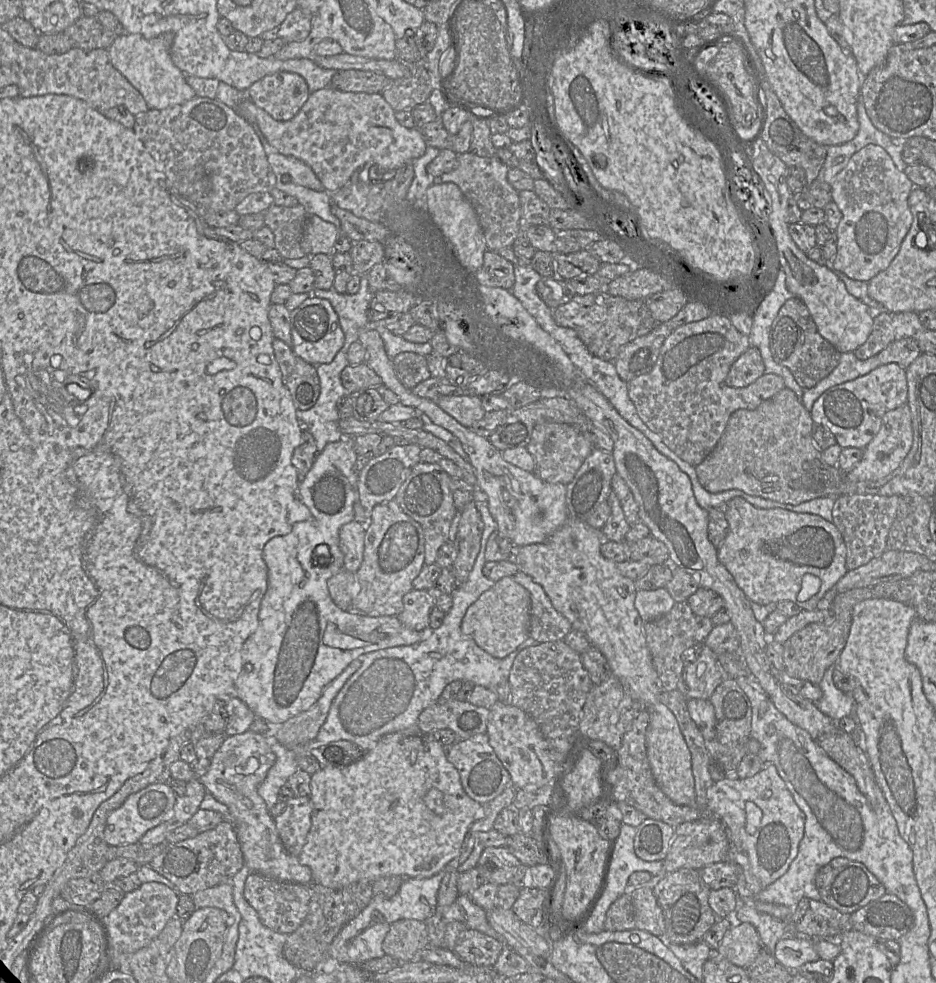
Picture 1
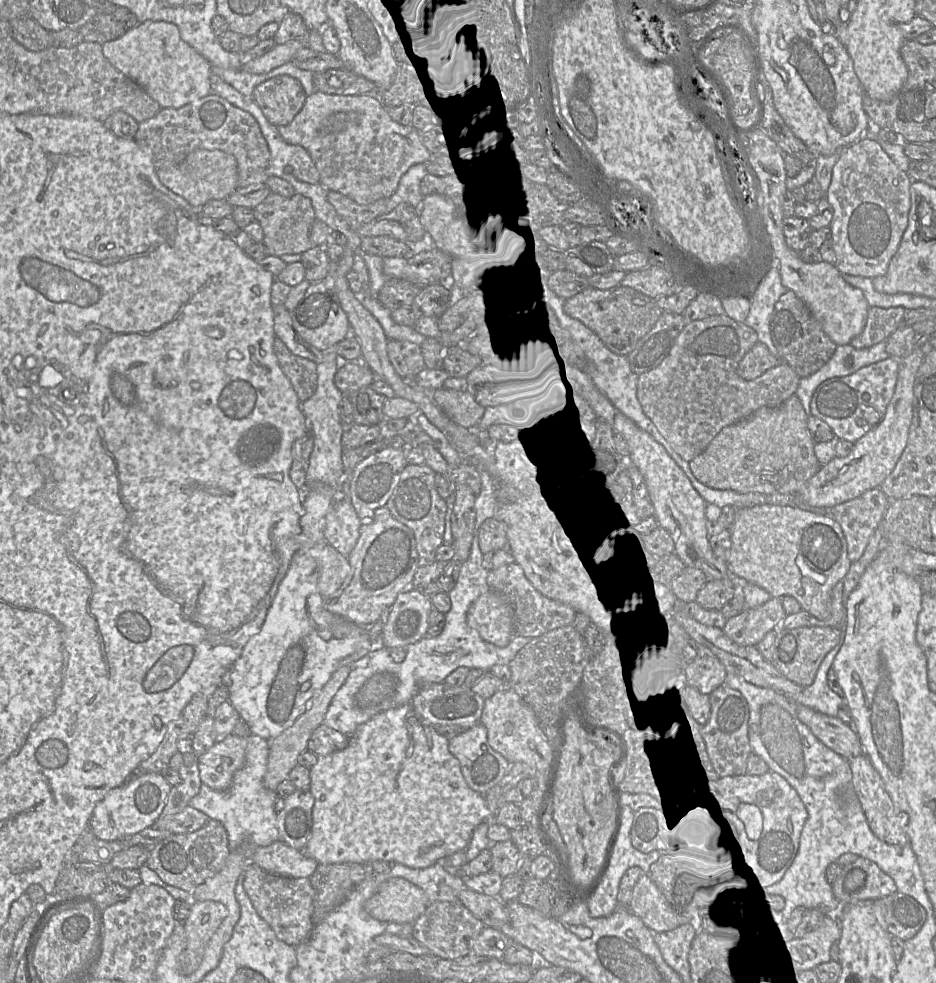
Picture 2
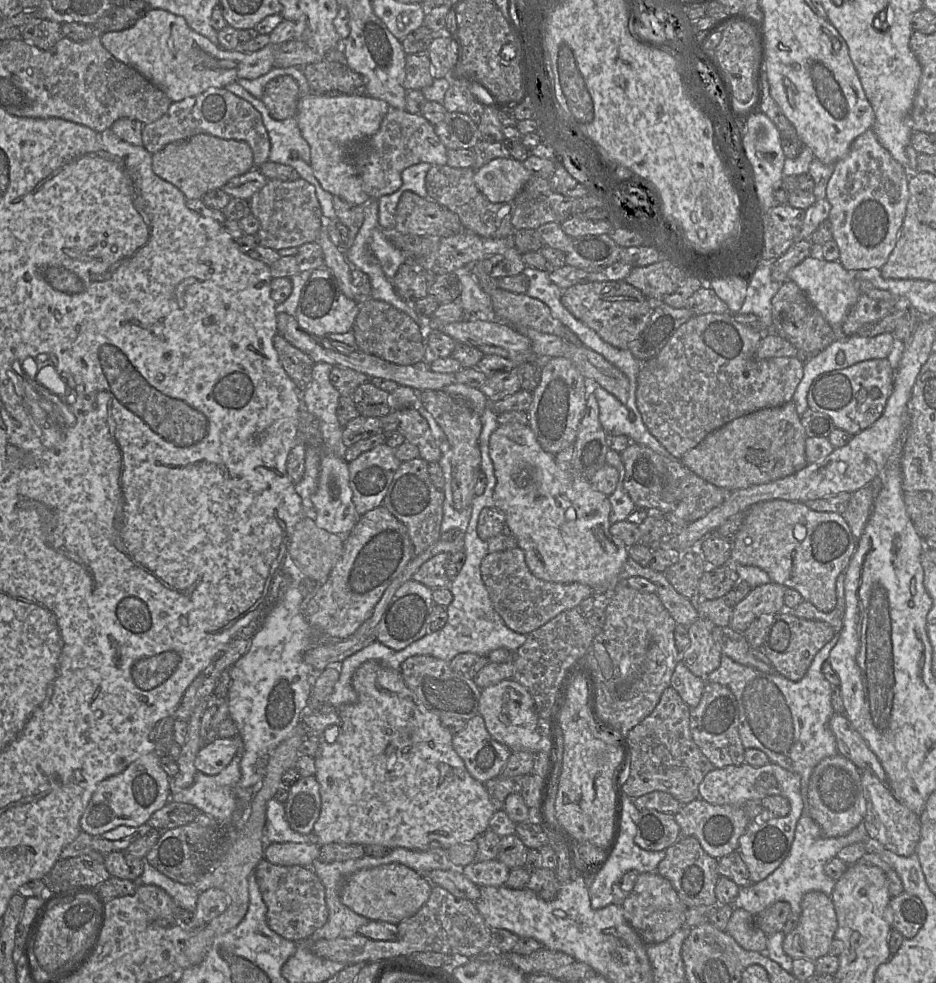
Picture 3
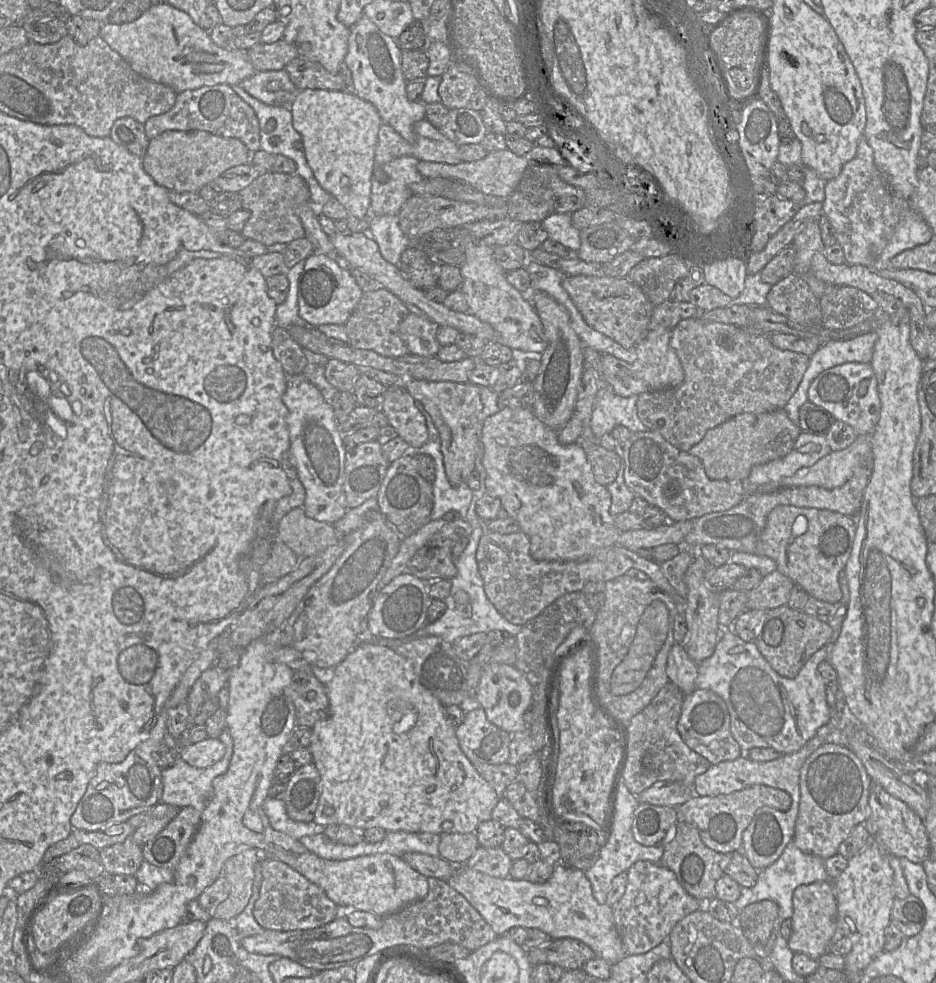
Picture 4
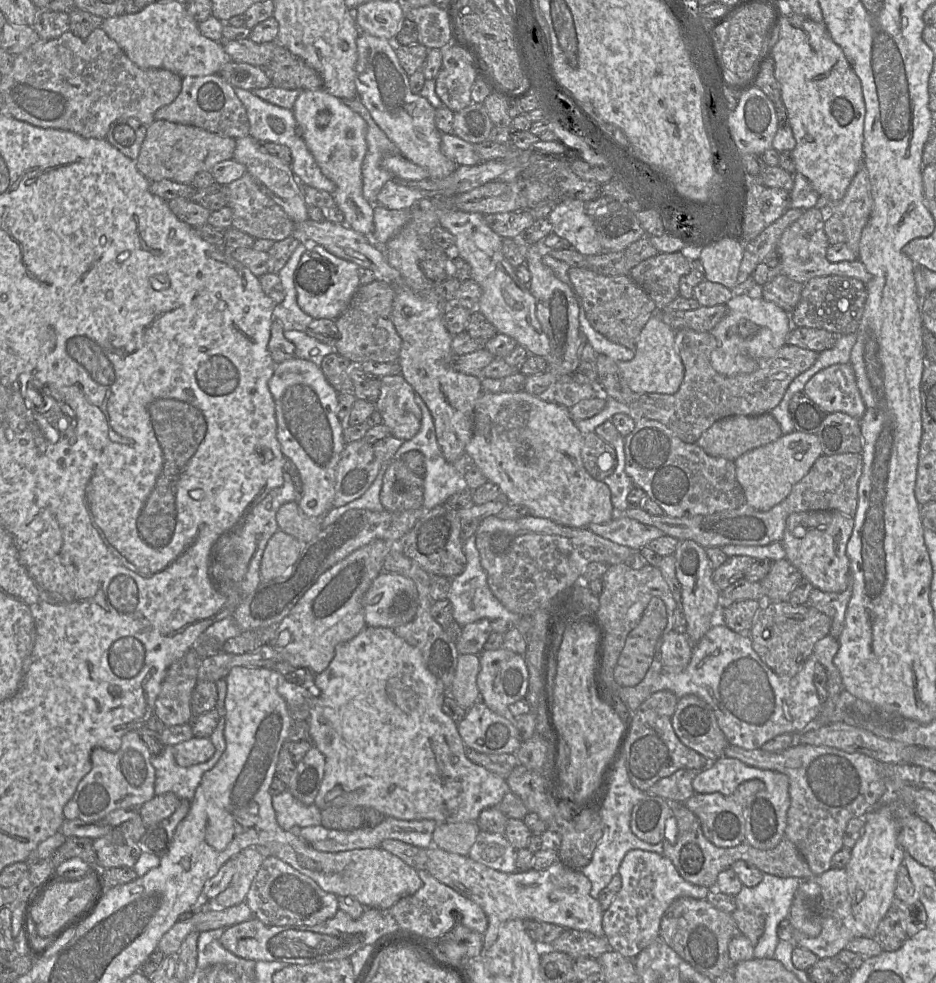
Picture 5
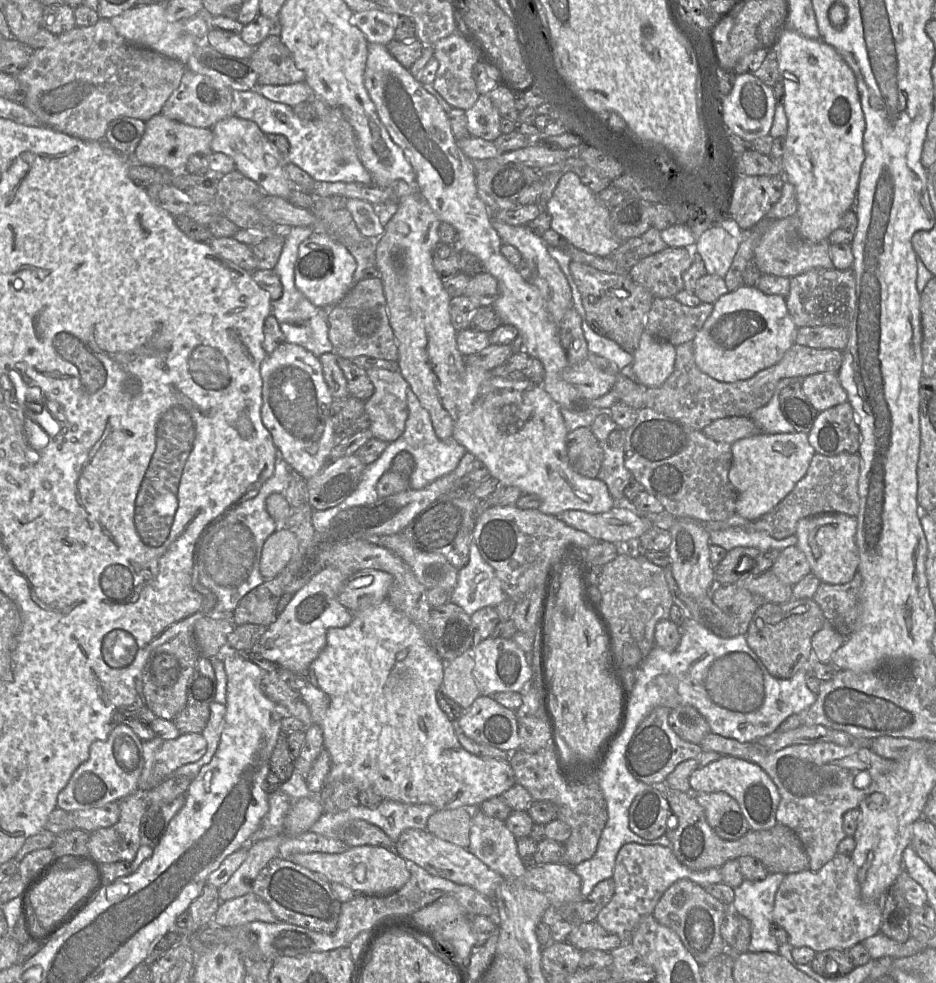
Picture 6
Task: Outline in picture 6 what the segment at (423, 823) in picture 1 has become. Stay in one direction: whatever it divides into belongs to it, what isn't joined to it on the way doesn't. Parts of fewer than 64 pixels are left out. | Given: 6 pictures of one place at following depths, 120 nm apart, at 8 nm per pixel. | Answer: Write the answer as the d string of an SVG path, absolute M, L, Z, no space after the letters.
M387 599L383 600L382 602L365 608L360 611L353 611L354 617L351 623L343 628L330 628L326 633L326 645L324 649L320 652L318 657L310 664L306 671L307 675L307 684L303 687L300 691L301 699L306 703L308 706L312 722L319 725L323 731L323 740L324 740L324 747L329 752L331 757L331 769L327 776L327 781L341 781L341 782L352 782L356 785L358 791L363 789L371 788L375 793L380 795L383 799L389 799L405 804L429 804L434 806L437 810L450 810L456 809L459 807L480 807L480 805L493 797L502 796L504 792L508 789L513 787L516 784L516 779L514 775L514 771L510 765L510 762L507 760L498 760L495 758L489 757L478 757L473 754L467 752L462 745L460 744L459 740L456 736L456 725L453 723L448 716L441 710L439 705L436 701L436 691L442 685L443 681L443 671L444 671L444 661L438 656L438 654L433 651L423 639L421 633L419 632L418 628L413 624L413 622L402 612L396 610Z

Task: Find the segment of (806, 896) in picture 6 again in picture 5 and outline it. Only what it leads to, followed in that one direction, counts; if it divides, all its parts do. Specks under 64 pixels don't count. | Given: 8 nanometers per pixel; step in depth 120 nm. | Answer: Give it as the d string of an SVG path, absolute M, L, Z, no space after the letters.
M830 868L821 875L811 877L820 887L820 896L817 901L817 909L821 917L821 933L814 938L794 929L793 943L795 947L808 949L818 959L835 957L840 951L846 949L847 944L860 936L856 928L856 922L852 913L851 897L848 892L847 874L845 868Z

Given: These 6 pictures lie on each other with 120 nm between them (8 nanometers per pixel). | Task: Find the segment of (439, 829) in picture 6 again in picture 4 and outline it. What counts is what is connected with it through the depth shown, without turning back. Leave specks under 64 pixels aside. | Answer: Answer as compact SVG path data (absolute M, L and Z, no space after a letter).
M443 833L439 834L440 857L455 866L464 865L479 847L476 833Z

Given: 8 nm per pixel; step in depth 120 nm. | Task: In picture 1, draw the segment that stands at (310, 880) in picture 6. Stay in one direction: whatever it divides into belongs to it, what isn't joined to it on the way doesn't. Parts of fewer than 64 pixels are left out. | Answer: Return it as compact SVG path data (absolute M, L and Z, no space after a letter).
M250 872L244 887L244 897L256 910L261 922L276 933L285 935L293 933L306 918L311 896L312 889L308 884L284 882L257 872Z

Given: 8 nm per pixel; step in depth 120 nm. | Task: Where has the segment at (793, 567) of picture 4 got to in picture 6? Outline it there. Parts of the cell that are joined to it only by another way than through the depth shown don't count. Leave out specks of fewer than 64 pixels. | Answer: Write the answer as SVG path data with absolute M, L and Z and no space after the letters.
M826 513L809 516L798 521L795 535L797 546L805 554L811 572L821 582L828 584L845 584L850 582L858 572L860 562L855 542L857 519L843 513Z

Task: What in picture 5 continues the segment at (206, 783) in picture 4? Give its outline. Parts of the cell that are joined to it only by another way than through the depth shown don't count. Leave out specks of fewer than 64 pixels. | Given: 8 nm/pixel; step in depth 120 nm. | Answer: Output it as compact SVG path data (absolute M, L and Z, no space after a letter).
M220 716L215 730L209 737L215 746L215 752L206 762L181 767L174 758L172 745L165 745L159 755L152 755L151 764L155 768L155 794L172 792L181 800L191 801L204 773L216 765L226 749L224 729L225 716Z

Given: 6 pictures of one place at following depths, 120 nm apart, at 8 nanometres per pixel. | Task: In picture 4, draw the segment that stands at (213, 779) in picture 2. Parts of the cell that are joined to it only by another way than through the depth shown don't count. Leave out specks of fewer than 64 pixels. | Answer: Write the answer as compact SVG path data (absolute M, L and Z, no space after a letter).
M207 738L203 741L181 746L179 757L196 768L207 768L225 755L225 745L219 739Z

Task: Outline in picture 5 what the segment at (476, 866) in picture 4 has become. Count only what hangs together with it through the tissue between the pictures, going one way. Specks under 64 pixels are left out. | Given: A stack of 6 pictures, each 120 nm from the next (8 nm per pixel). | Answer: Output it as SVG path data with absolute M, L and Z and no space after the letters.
M480 831L469 851L469 857L489 868L515 873L517 850L510 844L505 834Z

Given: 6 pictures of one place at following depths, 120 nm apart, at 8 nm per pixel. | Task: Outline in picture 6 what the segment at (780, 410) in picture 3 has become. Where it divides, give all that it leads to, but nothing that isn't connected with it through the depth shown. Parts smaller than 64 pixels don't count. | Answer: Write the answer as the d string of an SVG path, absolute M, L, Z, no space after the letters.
M731 416L717 419L706 426L702 432L709 439L728 444L762 433L749 416Z

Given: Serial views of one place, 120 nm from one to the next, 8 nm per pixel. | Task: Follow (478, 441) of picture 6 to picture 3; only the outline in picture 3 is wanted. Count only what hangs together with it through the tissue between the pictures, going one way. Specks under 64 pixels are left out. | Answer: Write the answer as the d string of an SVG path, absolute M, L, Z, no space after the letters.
M528 424L499 425L490 436L489 455L496 477L494 506L503 512L506 528L524 551L529 570L548 582L578 582L594 589L615 586L617 576L629 558L629 547L610 533L611 503L608 496L596 490L590 480L574 470L571 462L558 464L555 455L542 449Z

